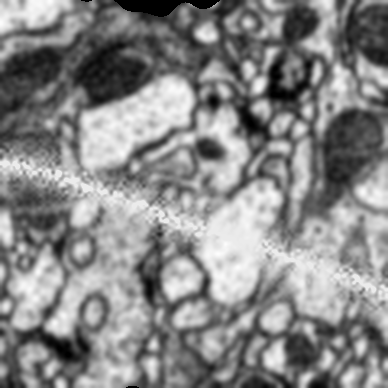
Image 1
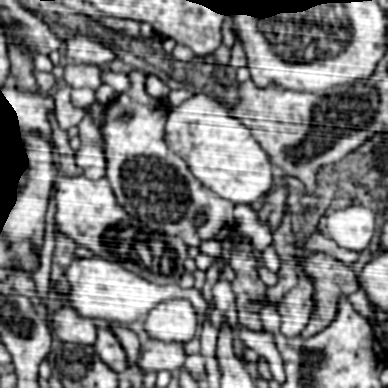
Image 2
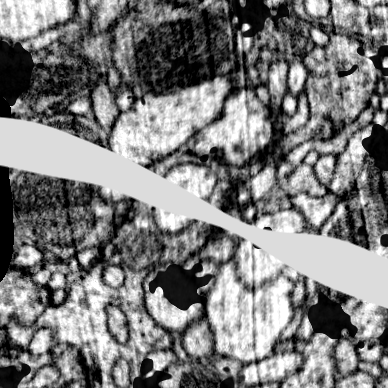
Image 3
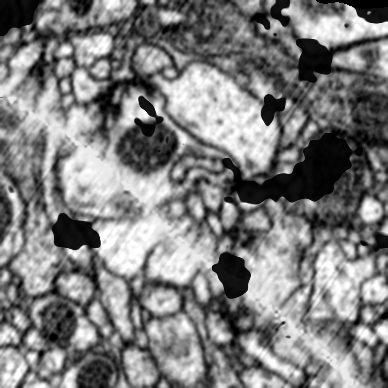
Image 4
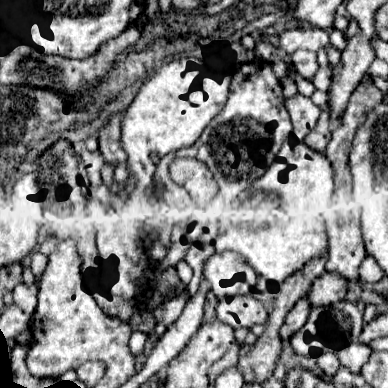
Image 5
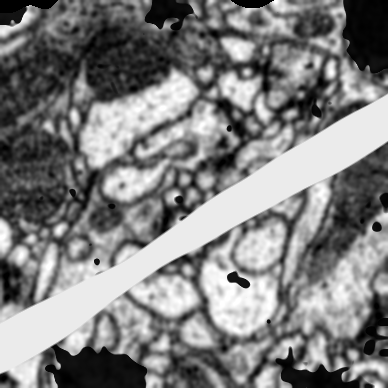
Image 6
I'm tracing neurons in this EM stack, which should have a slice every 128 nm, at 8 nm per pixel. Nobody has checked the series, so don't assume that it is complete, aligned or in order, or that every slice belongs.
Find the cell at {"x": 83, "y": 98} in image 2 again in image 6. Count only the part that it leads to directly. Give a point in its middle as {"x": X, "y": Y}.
{"x": 274, "y": 150}

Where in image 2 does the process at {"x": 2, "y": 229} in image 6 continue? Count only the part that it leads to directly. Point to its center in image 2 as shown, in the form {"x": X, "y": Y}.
{"x": 352, "y": 227}

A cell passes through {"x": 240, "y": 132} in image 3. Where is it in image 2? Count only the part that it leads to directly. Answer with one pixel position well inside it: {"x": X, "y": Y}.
{"x": 152, "y": 184}

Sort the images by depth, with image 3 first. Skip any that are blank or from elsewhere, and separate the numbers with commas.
3, 6, 1, 4, 5, 2

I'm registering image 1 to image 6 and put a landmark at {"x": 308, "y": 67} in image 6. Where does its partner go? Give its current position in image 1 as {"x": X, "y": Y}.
{"x": 299, "y": 70}

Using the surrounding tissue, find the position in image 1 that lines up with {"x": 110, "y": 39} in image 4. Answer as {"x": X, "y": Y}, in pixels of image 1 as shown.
{"x": 262, "y": 53}

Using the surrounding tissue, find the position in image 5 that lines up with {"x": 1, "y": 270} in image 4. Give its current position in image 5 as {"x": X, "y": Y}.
{"x": 387, "y": 274}

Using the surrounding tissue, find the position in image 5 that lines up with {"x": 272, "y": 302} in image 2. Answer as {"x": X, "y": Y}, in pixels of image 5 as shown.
{"x": 138, "y": 263}

